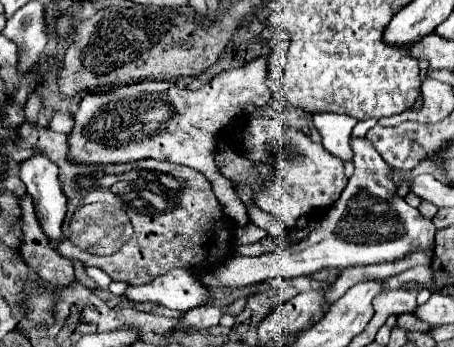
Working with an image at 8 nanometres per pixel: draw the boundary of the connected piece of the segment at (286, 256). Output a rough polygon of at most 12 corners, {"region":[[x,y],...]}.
{"region":[[372,144],[310,236],[236,256],[204,286],[432,260],[436,228]]}

